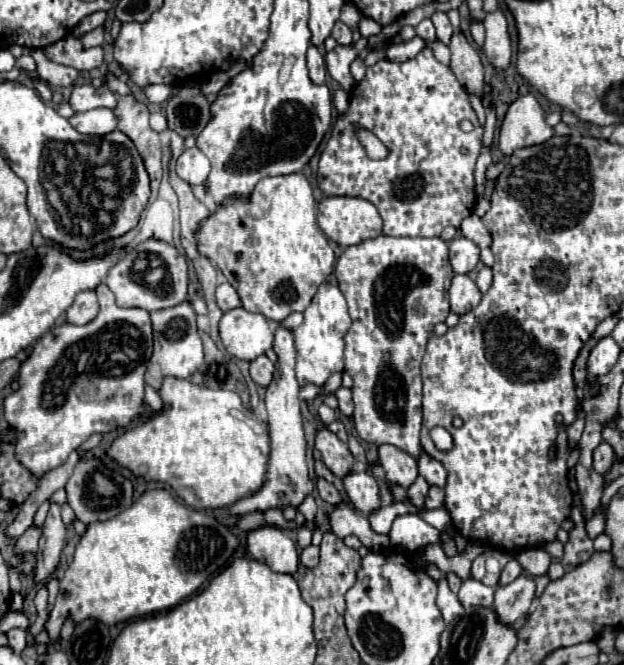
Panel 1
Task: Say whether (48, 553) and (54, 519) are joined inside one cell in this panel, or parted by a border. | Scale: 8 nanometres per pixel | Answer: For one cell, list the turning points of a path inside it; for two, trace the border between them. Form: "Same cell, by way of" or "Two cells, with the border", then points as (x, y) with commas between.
Same cell, by way of (55, 536)

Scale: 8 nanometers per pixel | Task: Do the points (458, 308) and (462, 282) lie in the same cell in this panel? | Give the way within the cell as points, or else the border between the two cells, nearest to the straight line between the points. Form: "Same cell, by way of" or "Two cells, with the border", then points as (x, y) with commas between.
Same cell, by way of (456, 300)

